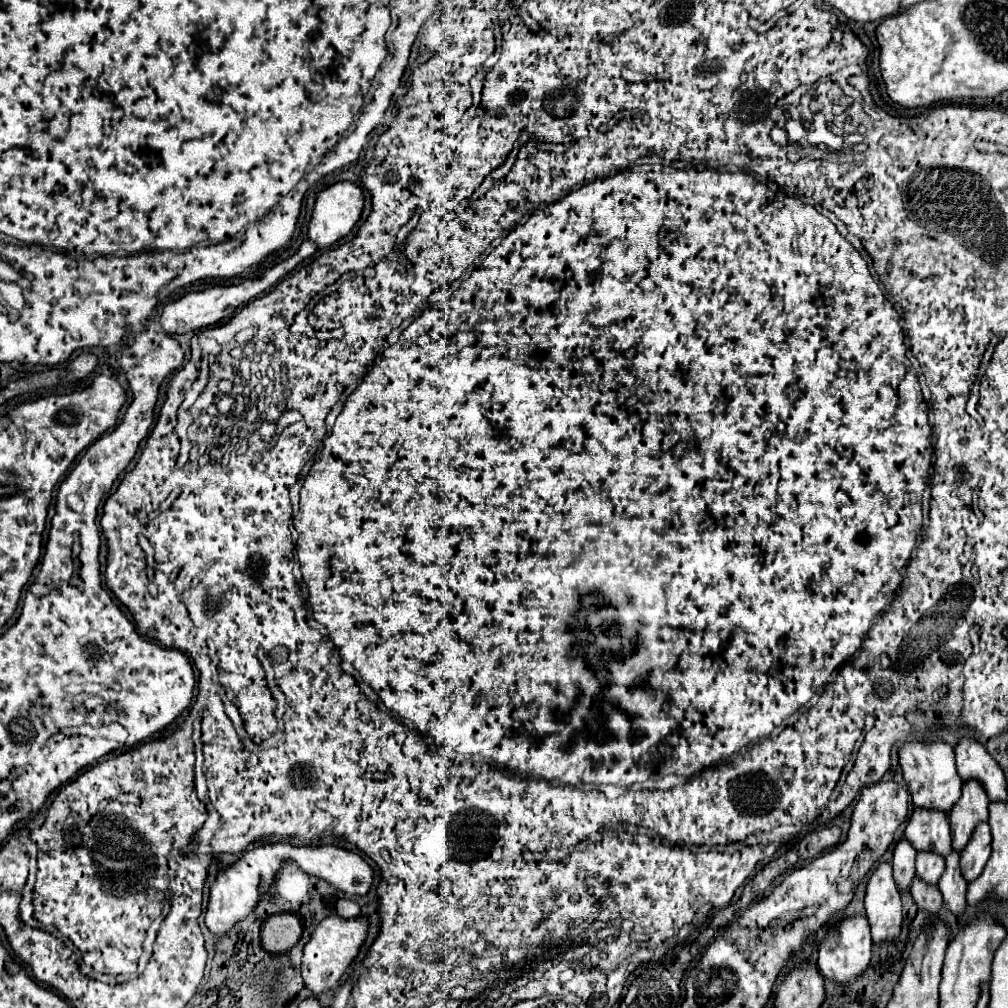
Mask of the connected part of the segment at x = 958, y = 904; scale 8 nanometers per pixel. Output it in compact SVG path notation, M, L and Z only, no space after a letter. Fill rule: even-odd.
M952 850L946 858L946 870L938 880L938 888L944 896L944 904L954 912L954 914L962 914L966 908L966 886L968 882L964 880L962 872L960 872L960 852Z

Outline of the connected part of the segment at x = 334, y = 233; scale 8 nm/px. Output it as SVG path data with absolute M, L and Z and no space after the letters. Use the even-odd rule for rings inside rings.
M336 182L322 190L316 198L312 220L308 226L308 238L318 244L318 248L330 248L336 244L340 238L350 234L354 224L360 220L360 214L364 210L364 194L354 182Z

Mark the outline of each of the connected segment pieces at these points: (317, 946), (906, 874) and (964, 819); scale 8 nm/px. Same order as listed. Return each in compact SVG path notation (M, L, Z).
M326 916L316 930L312 932L310 940L304 946L304 956L302 956L302 978L304 986L314 994L322 994L328 988L334 988L340 980L340 976L346 972L350 962L356 958L360 946L364 944L368 934L368 918L352 918L344 920L340 916Z
M902 836L894 846L894 858L892 858L894 880L900 890L910 890L912 876L916 874L914 860L916 860L916 850L912 844L908 844L908 838Z
M976 778L964 780L962 796L950 810L950 834L952 848L962 850L970 840L978 822L988 820L988 796L982 788L982 782Z

